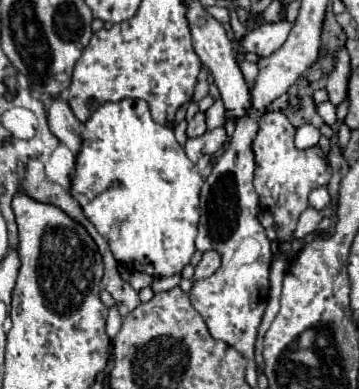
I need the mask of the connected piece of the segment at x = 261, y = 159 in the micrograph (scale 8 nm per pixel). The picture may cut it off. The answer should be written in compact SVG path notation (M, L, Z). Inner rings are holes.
M268 110L262 114L260 128L252 142L256 162L254 188L260 196L260 208L270 212L274 218L274 228L280 242L292 242L298 218L308 208L308 194L318 186L326 186L332 174L324 152L318 146L310 146L304 150L296 148L294 134L296 128L290 124L284 112Z

